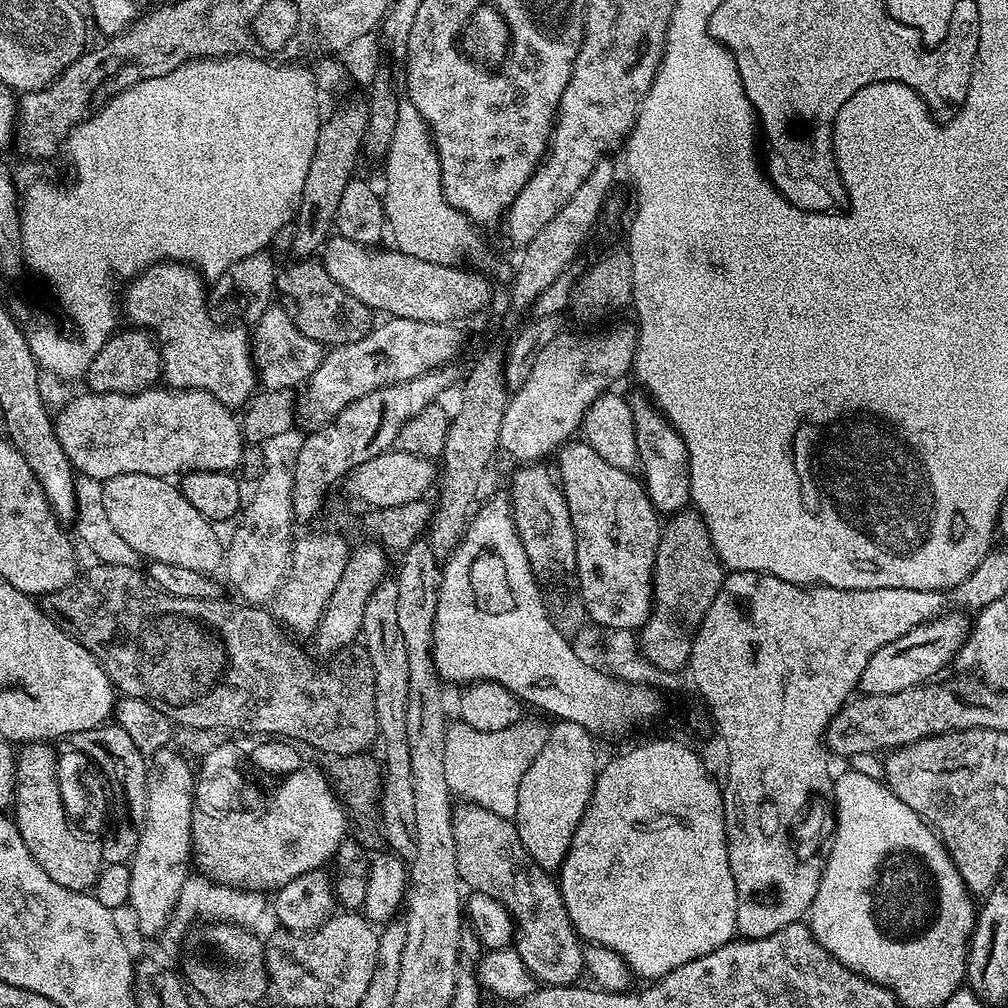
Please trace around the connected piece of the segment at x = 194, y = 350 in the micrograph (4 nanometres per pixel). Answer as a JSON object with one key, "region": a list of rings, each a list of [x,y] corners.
{"region":[[[161,262],[145,268],[131,281],[122,296],[122,312],[128,315],[129,325],[152,333],[160,346],[160,370],[167,387],[200,388],[214,394],[227,408],[240,410],[252,399],[258,388],[256,366],[252,362],[252,345],[249,333],[240,328],[227,328],[212,317],[208,309],[208,296],[204,293],[205,281],[195,268],[183,262]]]}

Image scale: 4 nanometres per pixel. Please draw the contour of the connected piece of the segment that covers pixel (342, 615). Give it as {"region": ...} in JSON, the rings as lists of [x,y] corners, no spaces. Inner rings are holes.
{"region":[[[368,542],[361,548],[353,547],[348,557],[348,565],[338,581],[338,586],[331,594],[329,604],[321,616],[320,624],[314,633],[316,648],[324,656],[335,657],[341,650],[347,649],[357,639],[362,626],[362,614],[366,611],[366,602],[370,602],[370,594],[385,579],[384,555],[385,549],[379,543]]]}

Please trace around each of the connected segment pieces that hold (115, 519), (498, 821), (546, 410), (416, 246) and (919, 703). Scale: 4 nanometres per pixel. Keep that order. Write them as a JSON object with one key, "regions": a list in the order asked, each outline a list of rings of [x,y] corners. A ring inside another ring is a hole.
{"regions":[[[[122,474],[115,476],[114,479],[104,484],[104,505],[106,506],[106,518],[110,518],[110,526],[114,526],[114,531],[121,536],[129,546],[134,546],[134,550],[145,561],[151,562],[170,562],[174,566],[186,566],[186,570],[194,570],[205,574],[215,573],[215,568],[221,567],[222,561],[225,559],[225,549],[220,546],[220,540],[216,537],[213,521],[207,520],[202,514],[198,514],[198,510],[194,510],[194,506],[190,506],[190,502],[186,502],[186,498],[180,492],[179,487],[171,479],[163,476],[151,476],[150,474]]],[[[464,802],[453,811],[452,825],[461,881],[472,892],[490,894],[506,906],[514,925],[514,949],[526,969],[544,986],[575,985],[586,972],[582,941],[570,922],[559,883],[527,853],[513,821]]],[[[628,324],[621,328],[612,328],[608,336],[600,332],[597,336],[579,336],[576,332],[565,331],[557,334],[551,342],[538,354],[538,362],[534,362],[534,370],[530,370],[530,378],[511,393],[506,410],[502,414],[502,430],[500,431],[499,451],[504,452],[516,462],[534,462],[548,456],[556,449],[569,443],[572,436],[581,431],[584,415],[596,399],[613,387],[615,380],[633,371],[636,362],[637,329]]],[[[407,98],[399,102],[397,125],[384,163],[386,190],[382,199],[385,221],[397,251],[442,265],[457,263],[466,257],[471,269],[491,279],[507,279],[513,273],[513,263],[499,256],[494,249],[488,249],[485,242],[472,232],[474,226],[468,216],[450,206],[442,190],[441,164],[428,124],[412,100]]],[[[916,688],[885,696],[857,695],[849,699],[828,723],[828,729],[824,731],[827,751],[833,757],[868,756],[871,752],[880,751],[883,753],[885,750],[895,750],[906,744],[914,744],[918,740],[923,740],[925,736],[943,734],[949,731],[950,725],[956,726],[961,723],[960,712],[956,708],[944,708],[941,712],[927,712],[927,708],[927,694],[924,690]]]]}

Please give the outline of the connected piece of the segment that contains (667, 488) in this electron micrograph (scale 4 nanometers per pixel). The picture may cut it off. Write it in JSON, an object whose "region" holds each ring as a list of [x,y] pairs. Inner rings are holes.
{"region":[[[639,395],[631,397],[630,403],[640,458],[638,468],[639,471],[644,471],[642,483],[657,513],[671,514],[685,511],[692,498],[690,454],[686,450],[686,442],[682,434],[678,434],[676,427],[664,417],[664,413],[650,403],[649,397]]]}

